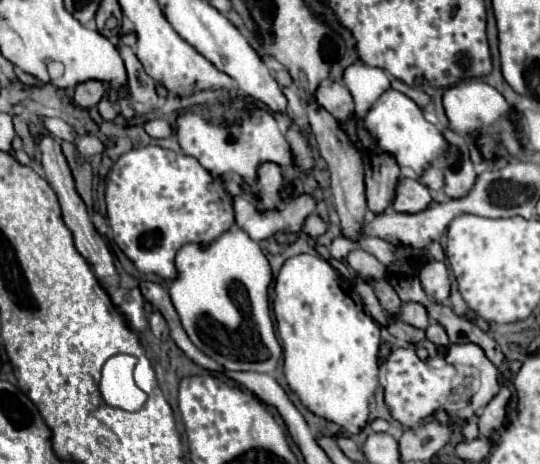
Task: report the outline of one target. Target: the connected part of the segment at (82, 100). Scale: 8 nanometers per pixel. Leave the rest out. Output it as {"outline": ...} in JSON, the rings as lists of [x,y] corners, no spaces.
{"outline":[[[87,81],[87,83],[81,83],[81,85],[75,87],[71,101],[77,107],[89,109],[89,107],[95,107],[99,103],[103,93],[105,93],[105,87],[99,81]]]}

